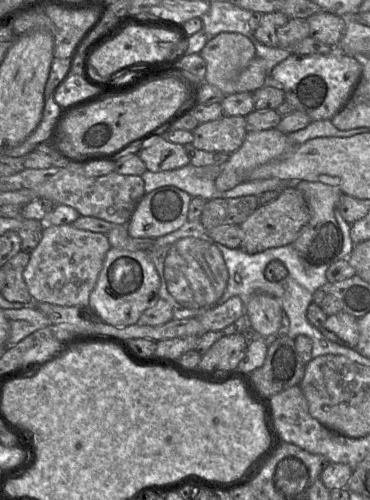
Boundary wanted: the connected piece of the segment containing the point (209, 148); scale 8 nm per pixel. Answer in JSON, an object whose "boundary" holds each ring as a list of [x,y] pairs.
{"boundary":[[[222,116],[206,123],[200,123],[192,131],[192,145],[206,152],[232,154],[238,150],[248,132],[245,117]]]}

